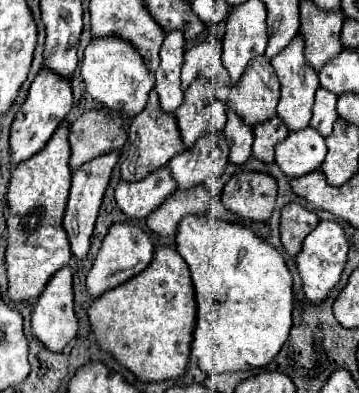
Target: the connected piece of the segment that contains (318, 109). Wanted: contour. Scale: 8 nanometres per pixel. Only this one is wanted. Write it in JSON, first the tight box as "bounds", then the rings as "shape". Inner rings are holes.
{"bounds":[311,88,337,138],"shape":[[[323,88],[317,90],[315,94],[315,104],[313,104],[313,118],[311,118],[311,128],[315,128],[323,138],[327,138],[333,130],[333,124],[337,120],[337,110],[335,110],[337,96],[331,92],[325,92]]]}

